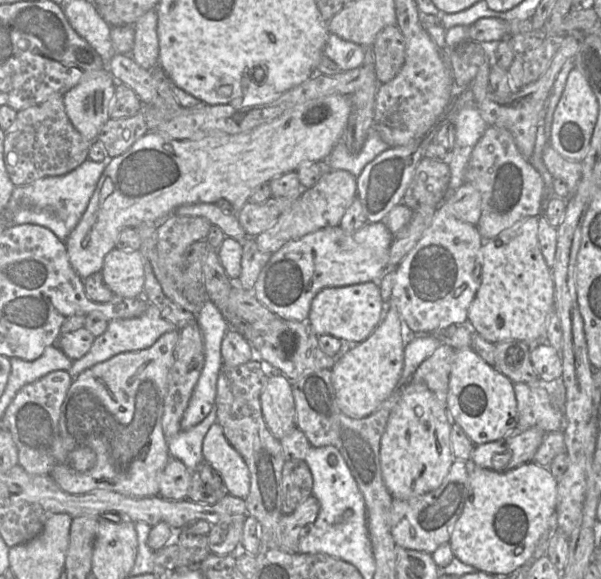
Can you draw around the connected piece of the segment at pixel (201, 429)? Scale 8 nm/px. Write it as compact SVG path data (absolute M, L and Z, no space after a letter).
M214 403L209 414L198 424L187 430L180 430L167 440L171 457L181 460L184 465L194 471L202 462L202 442L210 426L217 422L217 407Z

